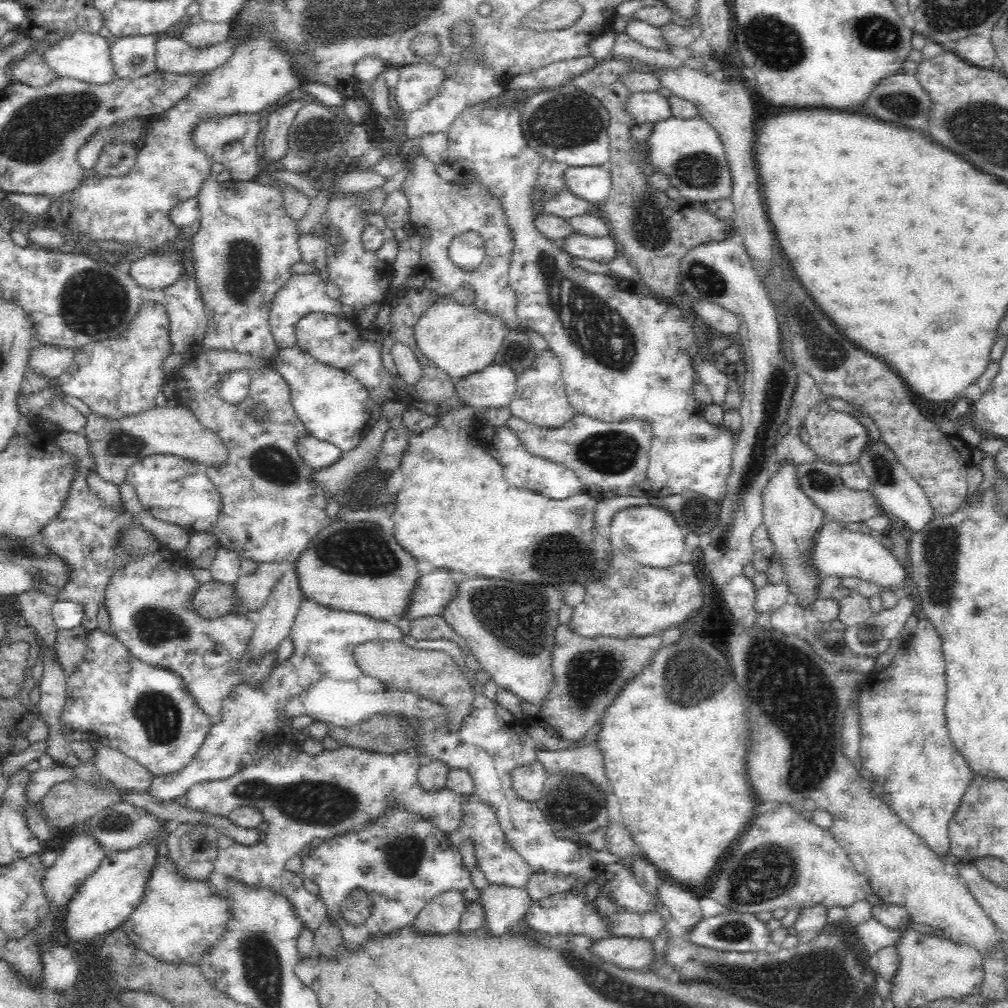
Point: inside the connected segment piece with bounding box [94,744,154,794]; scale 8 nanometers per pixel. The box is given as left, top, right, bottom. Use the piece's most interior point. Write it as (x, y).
(127, 774)

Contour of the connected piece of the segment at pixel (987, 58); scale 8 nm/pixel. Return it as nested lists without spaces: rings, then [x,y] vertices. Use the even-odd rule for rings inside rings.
[[[981,34],[962,37],[952,47],[956,54],[966,59],[968,63],[982,68],[992,68],[994,57],[997,56],[991,37],[985,37]]]

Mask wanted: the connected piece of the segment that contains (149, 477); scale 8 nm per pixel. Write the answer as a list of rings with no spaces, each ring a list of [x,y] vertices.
[[[156,453],[137,460],[127,473],[126,483],[135,490],[140,504],[157,519],[177,524],[190,533],[211,533],[220,516],[222,495],[208,478],[206,468],[202,461]]]

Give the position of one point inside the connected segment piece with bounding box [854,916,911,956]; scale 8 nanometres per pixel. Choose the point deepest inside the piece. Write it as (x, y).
(874, 934)

